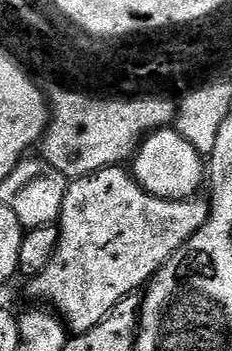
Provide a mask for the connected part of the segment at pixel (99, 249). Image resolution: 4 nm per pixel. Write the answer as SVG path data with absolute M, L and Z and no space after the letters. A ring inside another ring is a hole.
M122 166L102 168L91 176L77 177L71 183L57 225L56 250L44 271L29 281L30 292L38 299L35 301L53 309L74 334L92 330L92 326L101 322L125 296L133 296L145 289L172 254L176 254L176 250L180 250L180 246L184 246L184 242L188 242L188 238L210 218L210 205L205 199L165 200L154 196L145 192L124 169Z

